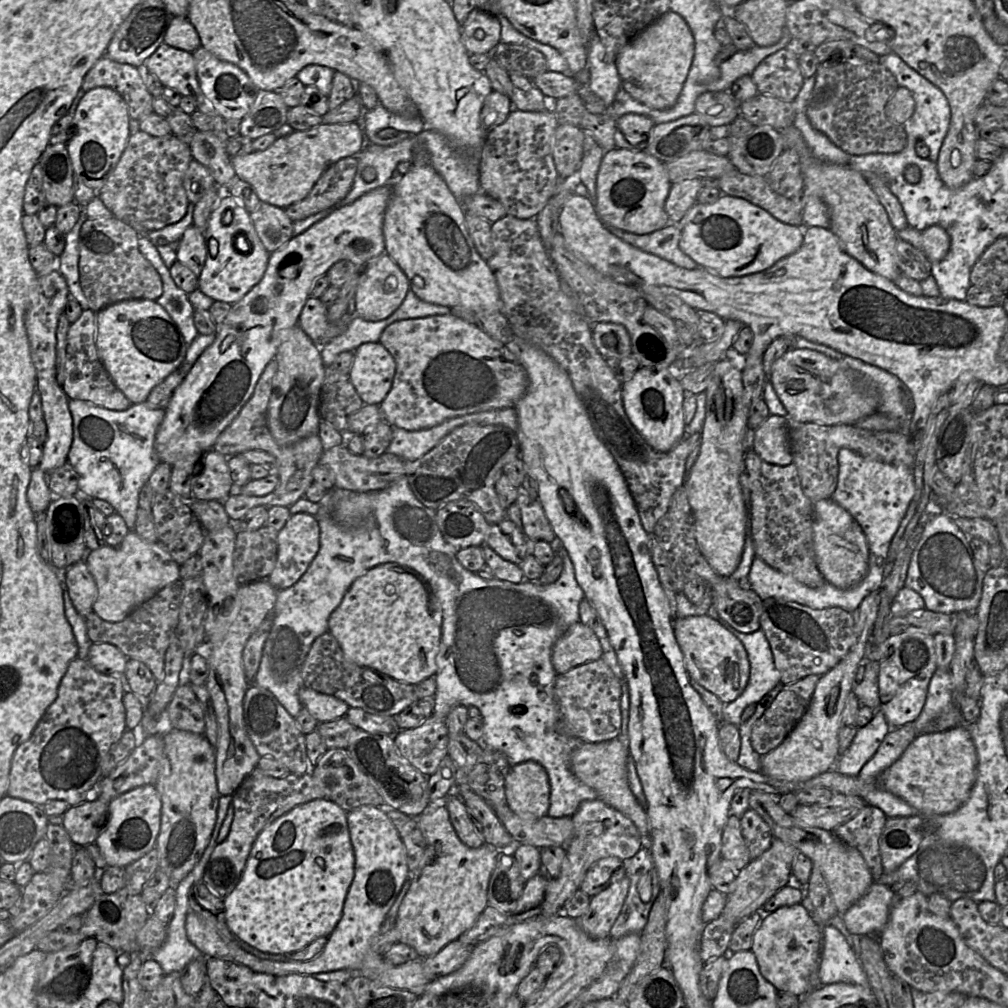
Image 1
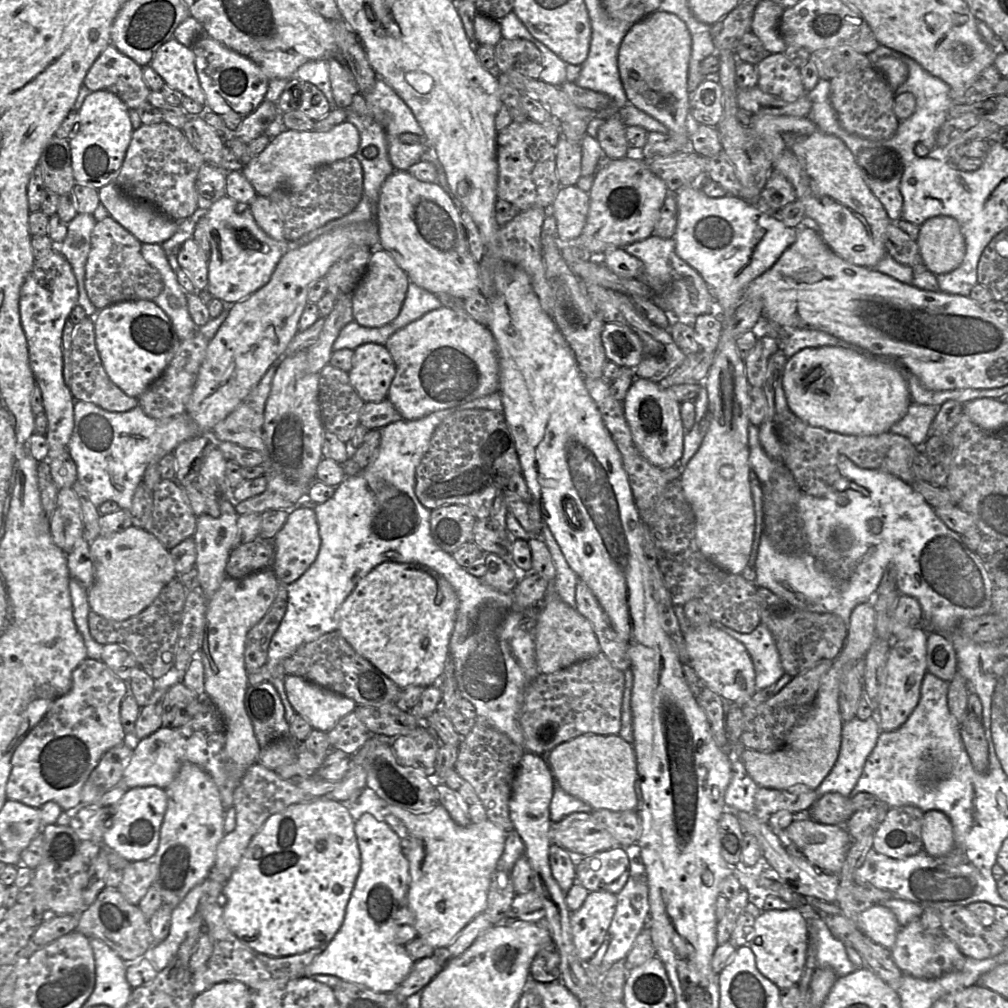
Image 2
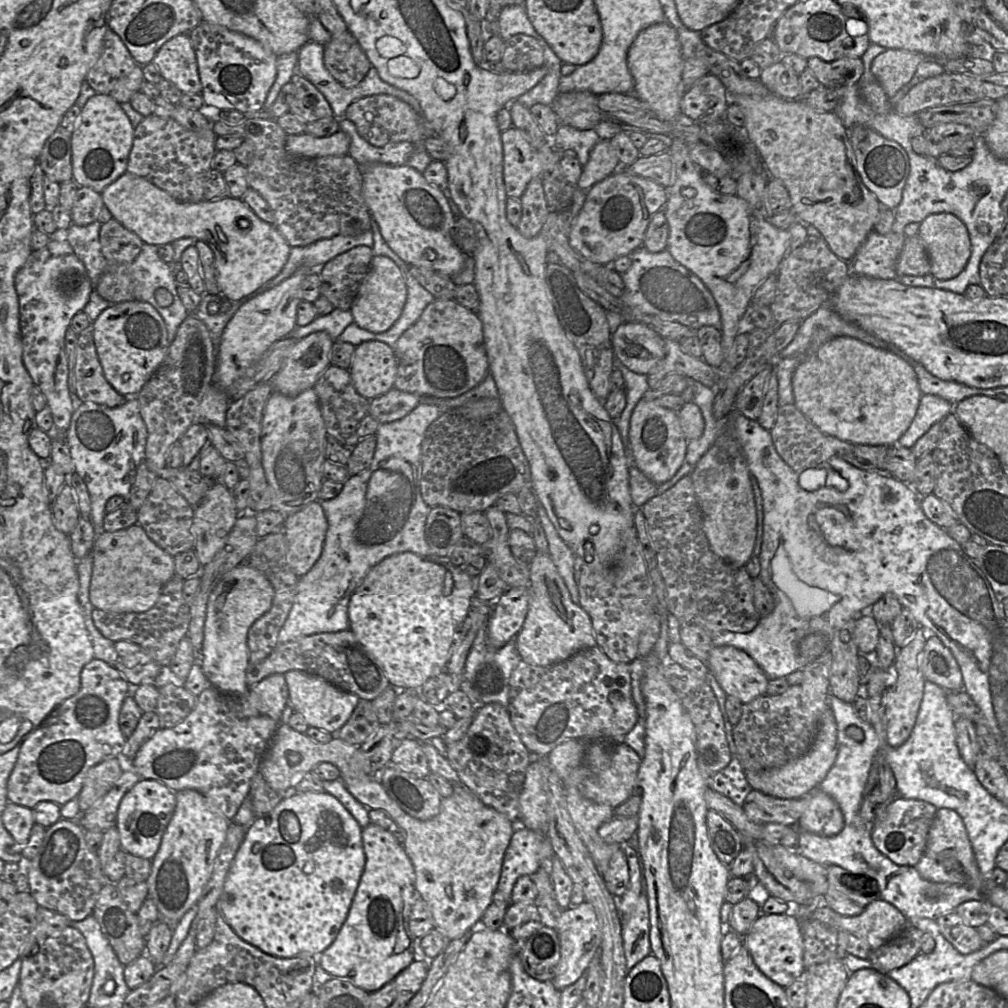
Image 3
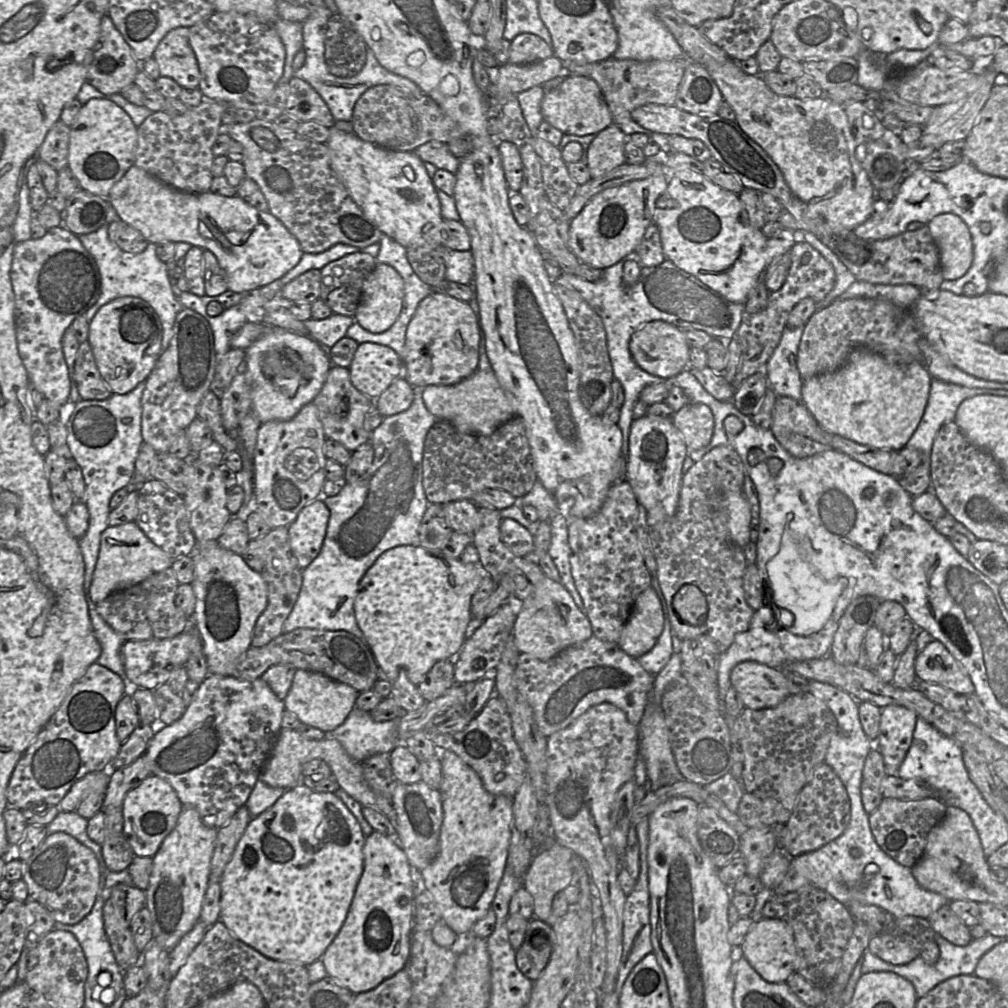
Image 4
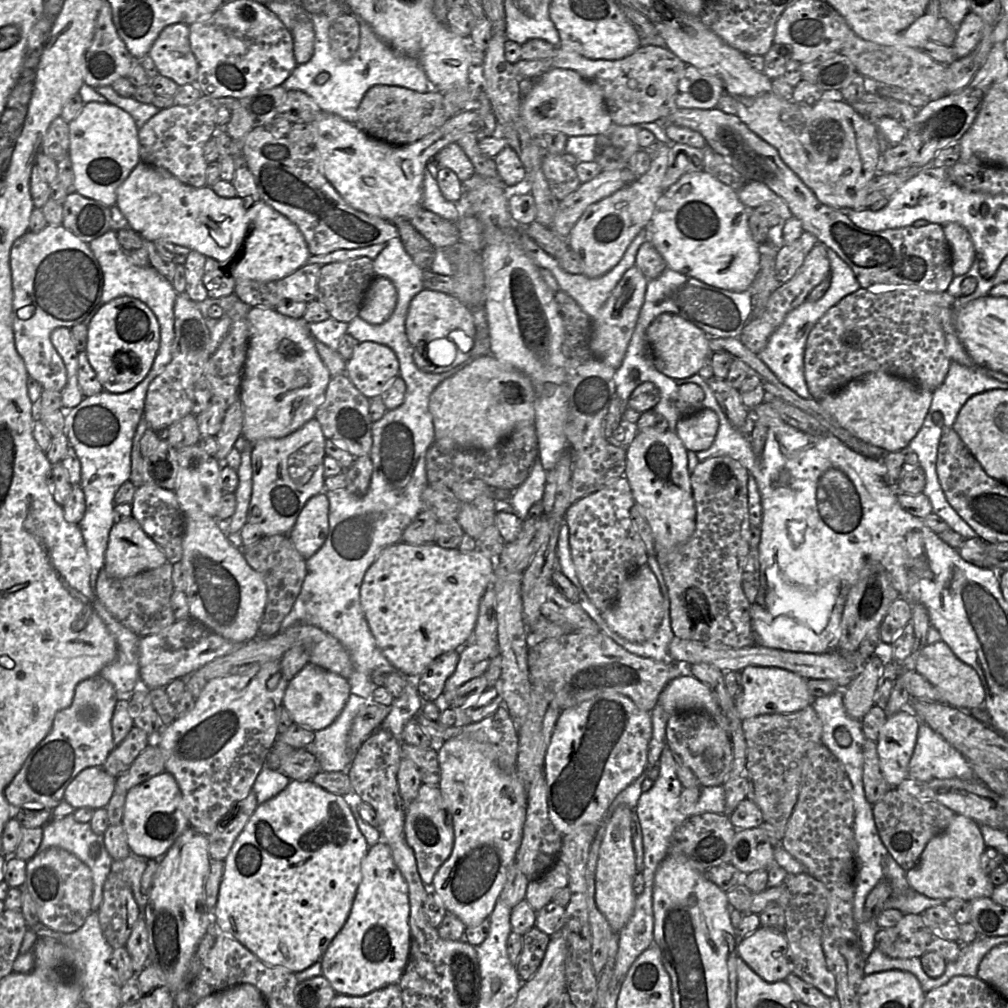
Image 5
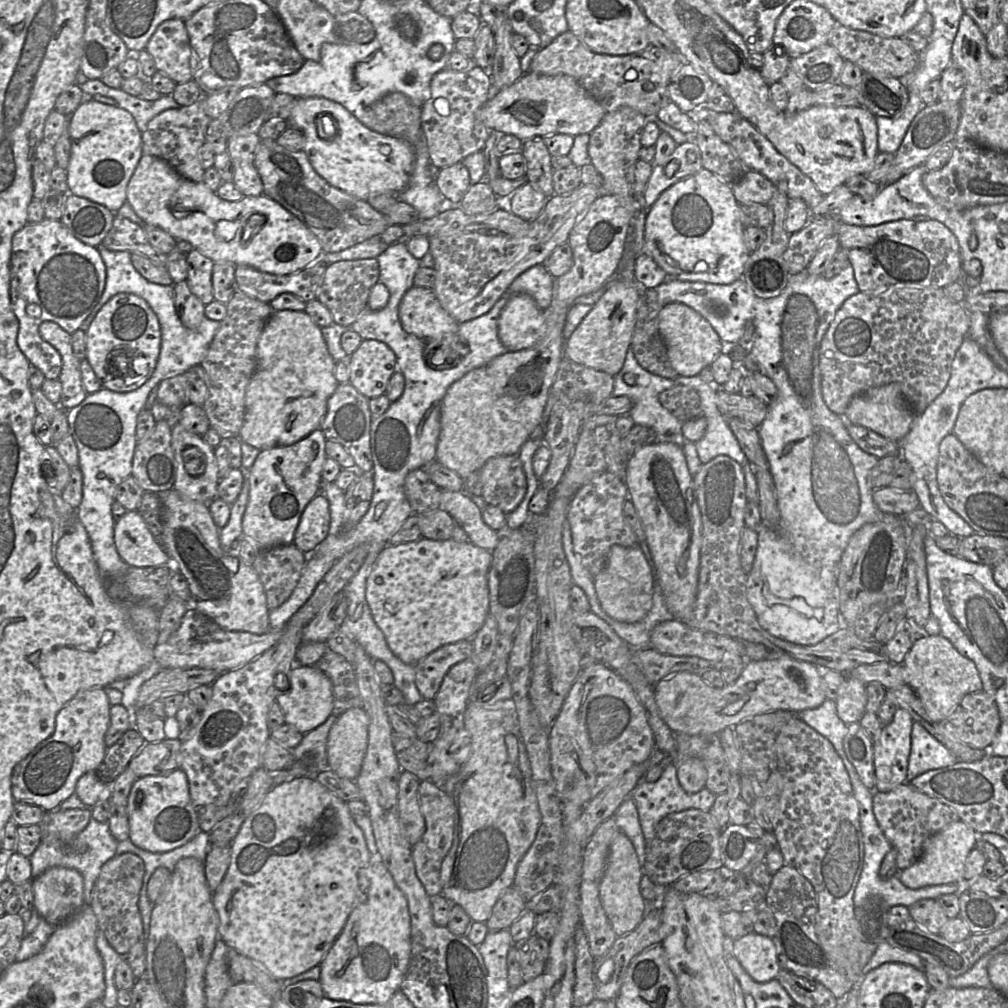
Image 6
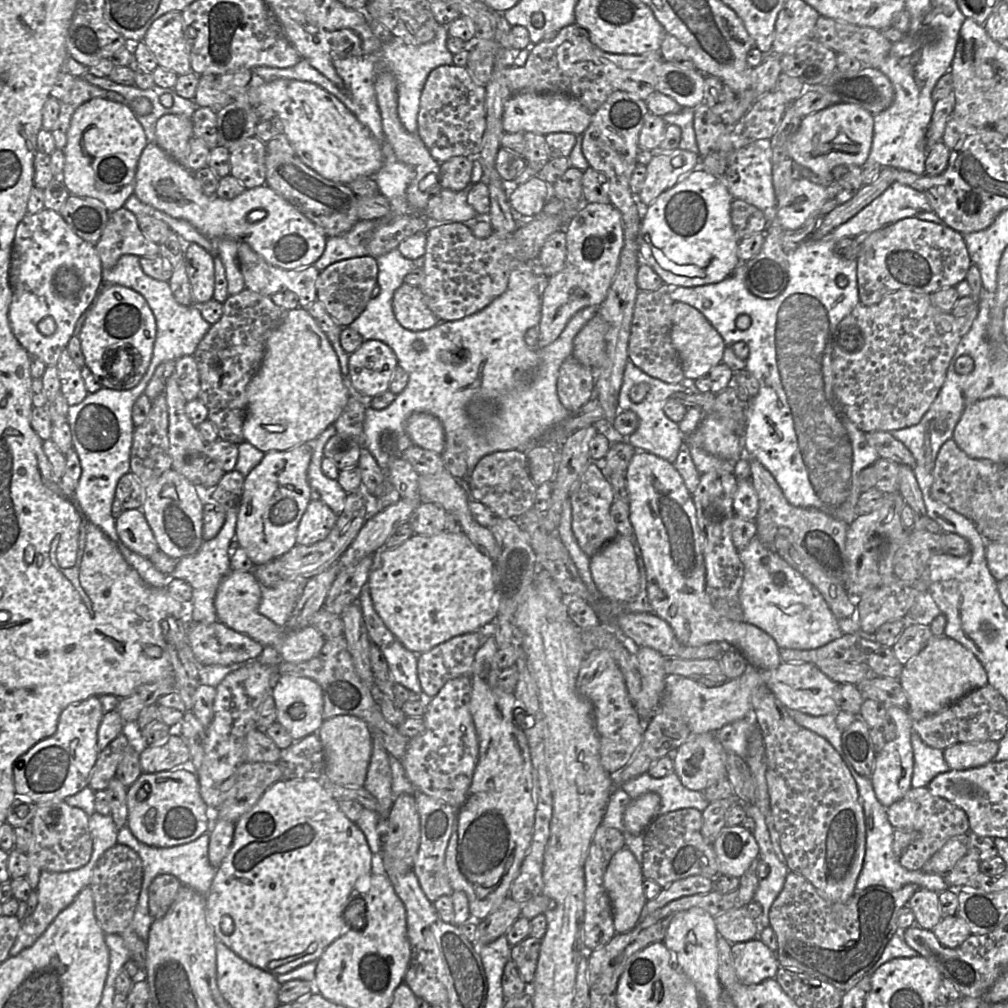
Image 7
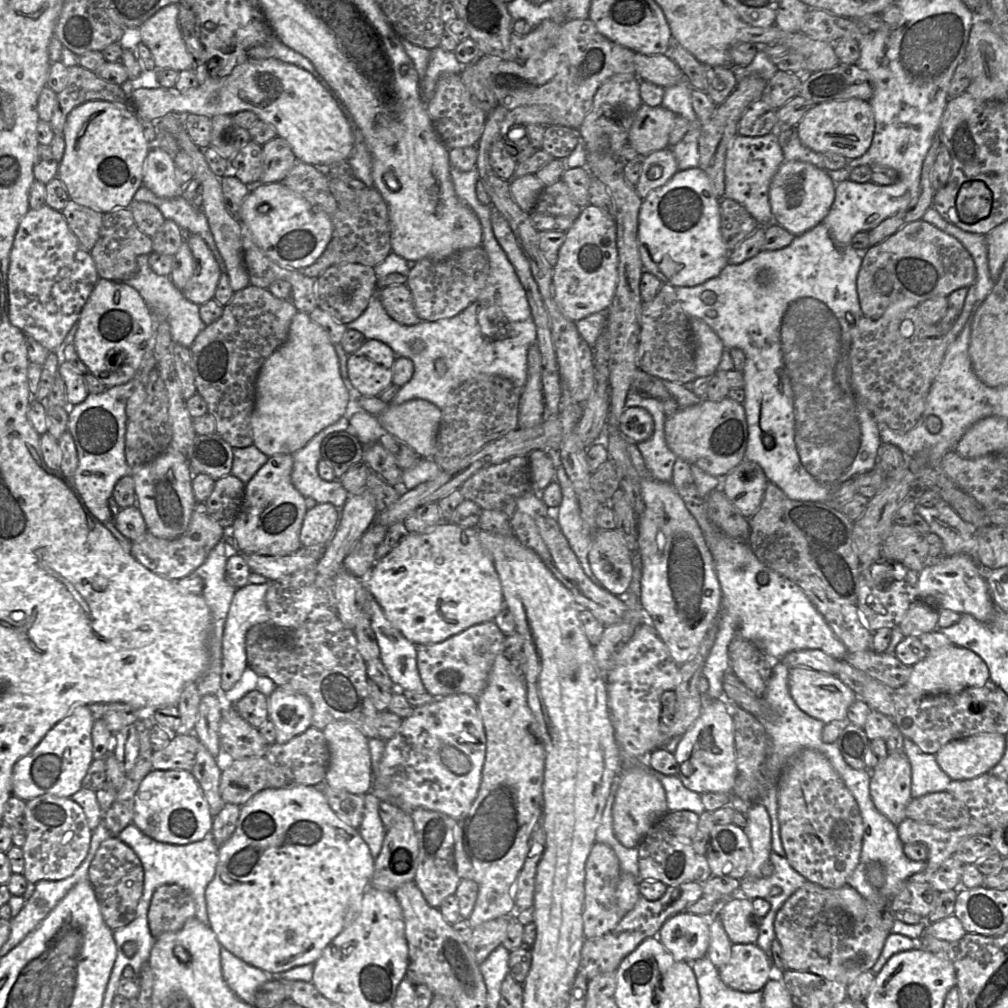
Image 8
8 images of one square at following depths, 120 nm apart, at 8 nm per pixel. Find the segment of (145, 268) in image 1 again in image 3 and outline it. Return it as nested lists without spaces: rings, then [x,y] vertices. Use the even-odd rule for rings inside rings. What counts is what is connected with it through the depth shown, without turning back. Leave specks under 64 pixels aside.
[[[114,218],[102,223],[99,232],[99,241],[101,252],[105,258],[105,267],[94,289],[103,299],[111,304],[136,300],[136,280],[130,274],[130,267],[140,253],[144,242],[138,235],[125,228]]]

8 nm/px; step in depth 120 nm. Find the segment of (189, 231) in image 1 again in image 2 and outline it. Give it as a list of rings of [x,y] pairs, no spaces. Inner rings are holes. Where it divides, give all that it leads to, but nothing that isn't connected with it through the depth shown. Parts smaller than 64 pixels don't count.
[[[194,238],[187,239],[182,244],[177,260],[180,267],[188,273],[195,291],[207,291],[209,259]]]

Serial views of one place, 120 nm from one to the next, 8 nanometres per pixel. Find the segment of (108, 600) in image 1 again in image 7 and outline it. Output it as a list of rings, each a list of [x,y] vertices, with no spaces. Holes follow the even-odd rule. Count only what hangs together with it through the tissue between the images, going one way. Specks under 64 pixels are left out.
[[[141,508],[123,510],[115,520],[115,526],[122,543],[136,554],[149,558],[159,550]]]

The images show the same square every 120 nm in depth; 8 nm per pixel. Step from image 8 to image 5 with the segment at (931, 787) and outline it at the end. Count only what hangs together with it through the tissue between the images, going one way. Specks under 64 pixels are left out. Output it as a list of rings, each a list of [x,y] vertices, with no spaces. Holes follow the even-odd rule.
[[[920,723],[909,762],[908,777],[931,779],[974,779],[969,761],[929,726]]]

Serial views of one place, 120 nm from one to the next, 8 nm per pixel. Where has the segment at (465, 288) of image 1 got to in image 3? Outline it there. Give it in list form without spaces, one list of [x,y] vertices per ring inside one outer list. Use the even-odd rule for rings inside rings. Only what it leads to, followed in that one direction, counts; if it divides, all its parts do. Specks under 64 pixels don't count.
[[[372,163],[361,166],[362,194],[371,217],[377,222],[388,246],[409,266],[432,269],[453,277],[461,271],[467,255],[451,238],[456,217],[447,192],[429,184],[409,165]]]

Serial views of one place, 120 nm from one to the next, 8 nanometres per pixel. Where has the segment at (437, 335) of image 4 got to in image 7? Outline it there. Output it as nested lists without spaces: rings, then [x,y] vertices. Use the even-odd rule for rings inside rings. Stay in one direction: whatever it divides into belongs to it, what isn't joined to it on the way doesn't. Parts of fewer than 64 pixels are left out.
[[[403,283],[392,298],[394,316],[399,324],[410,331],[422,331],[437,325],[440,320],[429,309],[418,286]]]

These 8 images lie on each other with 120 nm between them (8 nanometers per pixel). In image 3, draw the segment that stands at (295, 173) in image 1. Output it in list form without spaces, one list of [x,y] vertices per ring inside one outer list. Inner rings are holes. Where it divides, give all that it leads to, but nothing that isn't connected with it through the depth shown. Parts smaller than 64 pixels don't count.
[[[340,130],[327,137],[316,137],[303,133],[289,134],[286,138],[286,150],[290,154],[312,158],[346,155],[349,152],[349,147],[349,135]]]

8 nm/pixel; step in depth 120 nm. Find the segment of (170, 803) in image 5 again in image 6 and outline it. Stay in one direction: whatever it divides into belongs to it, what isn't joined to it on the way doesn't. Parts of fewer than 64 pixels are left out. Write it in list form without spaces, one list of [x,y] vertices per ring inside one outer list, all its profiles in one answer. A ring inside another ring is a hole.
[[[176,769],[168,774],[137,778],[127,800],[129,839],[146,851],[162,853],[180,847],[202,832],[192,803],[185,772]],[[137,792],[143,792],[141,803],[136,802]]]

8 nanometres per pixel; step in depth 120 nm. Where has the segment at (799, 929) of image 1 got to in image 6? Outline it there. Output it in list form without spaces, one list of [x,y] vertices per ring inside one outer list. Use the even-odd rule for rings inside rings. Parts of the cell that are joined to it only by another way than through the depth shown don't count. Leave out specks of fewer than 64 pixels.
[[[753,931],[733,941],[733,953],[744,970],[758,983],[777,979],[782,969],[774,940]]]

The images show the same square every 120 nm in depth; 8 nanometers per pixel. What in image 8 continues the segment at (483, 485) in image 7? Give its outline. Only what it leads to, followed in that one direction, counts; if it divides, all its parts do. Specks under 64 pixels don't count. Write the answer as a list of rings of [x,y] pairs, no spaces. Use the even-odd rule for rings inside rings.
[[[515,456],[506,461],[486,466],[474,473],[459,488],[465,500],[471,500],[482,510],[502,510],[507,502],[532,491],[530,467],[527,456]]]

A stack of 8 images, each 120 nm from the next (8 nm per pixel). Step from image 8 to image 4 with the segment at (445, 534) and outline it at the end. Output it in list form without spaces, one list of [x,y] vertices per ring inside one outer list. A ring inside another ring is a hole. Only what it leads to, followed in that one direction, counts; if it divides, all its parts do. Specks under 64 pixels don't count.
[[[401,545],[381,554],[361,578],[358,584],[357,595],[354,600],[354,613],[357,624],[363,632],[364,639],[373,653],[380,668],[380,673],[384,675],[381,677],[384,677],[393,683],[399,677],[400,671],[405,671],[408,680],[411,683],[418,685],[424,680],[427,673],[436,662],[455,658],[462,649],[465,640],[470,636],[470,629],[473,629],[470,628],[470,621],[472,619],[471,599],[485,574],[485,570],[479,563],[464,564],[459,559],[445,557],[441,552],[431,552],[422,546]]]

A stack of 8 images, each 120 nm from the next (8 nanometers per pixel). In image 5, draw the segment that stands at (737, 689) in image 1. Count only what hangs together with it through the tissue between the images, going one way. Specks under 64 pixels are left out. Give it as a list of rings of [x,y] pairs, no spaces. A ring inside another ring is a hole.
[[[747,666],[741,673],[742,691],[735,700],[735,708],[741,720],[763,714],[793,713],[813,704],[814,697],[807,687],[807,679],[779,668]]]

